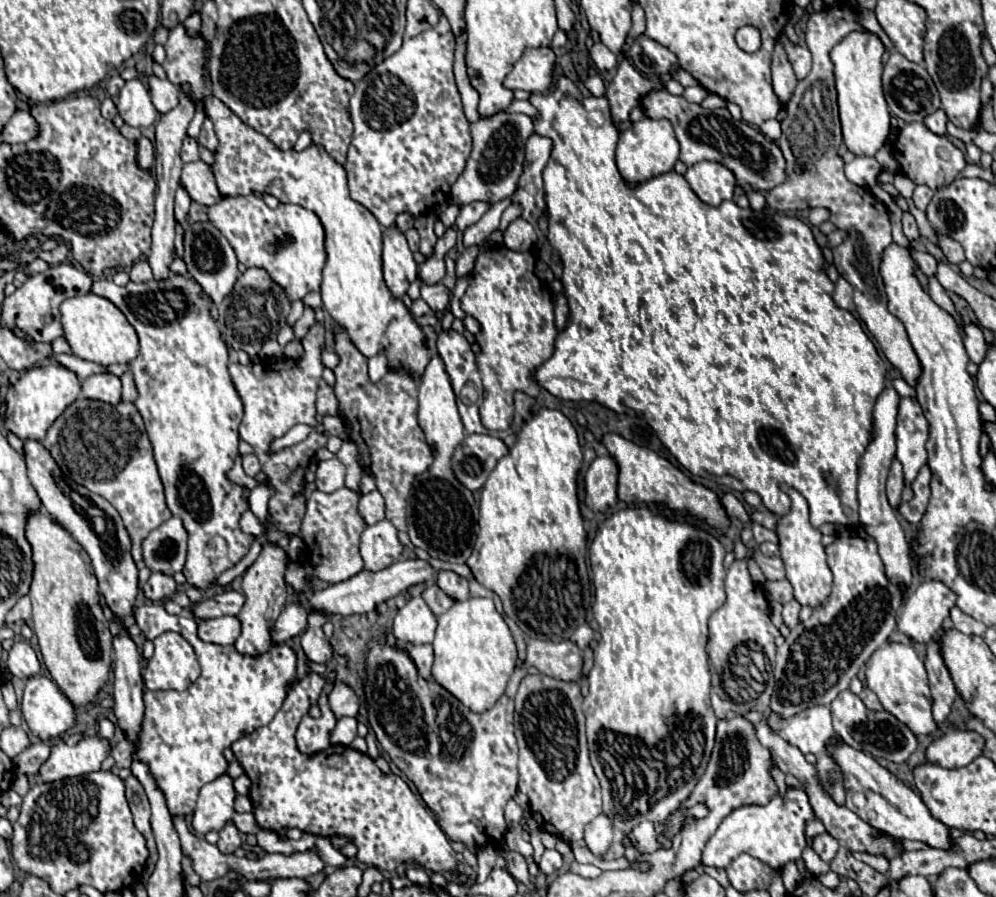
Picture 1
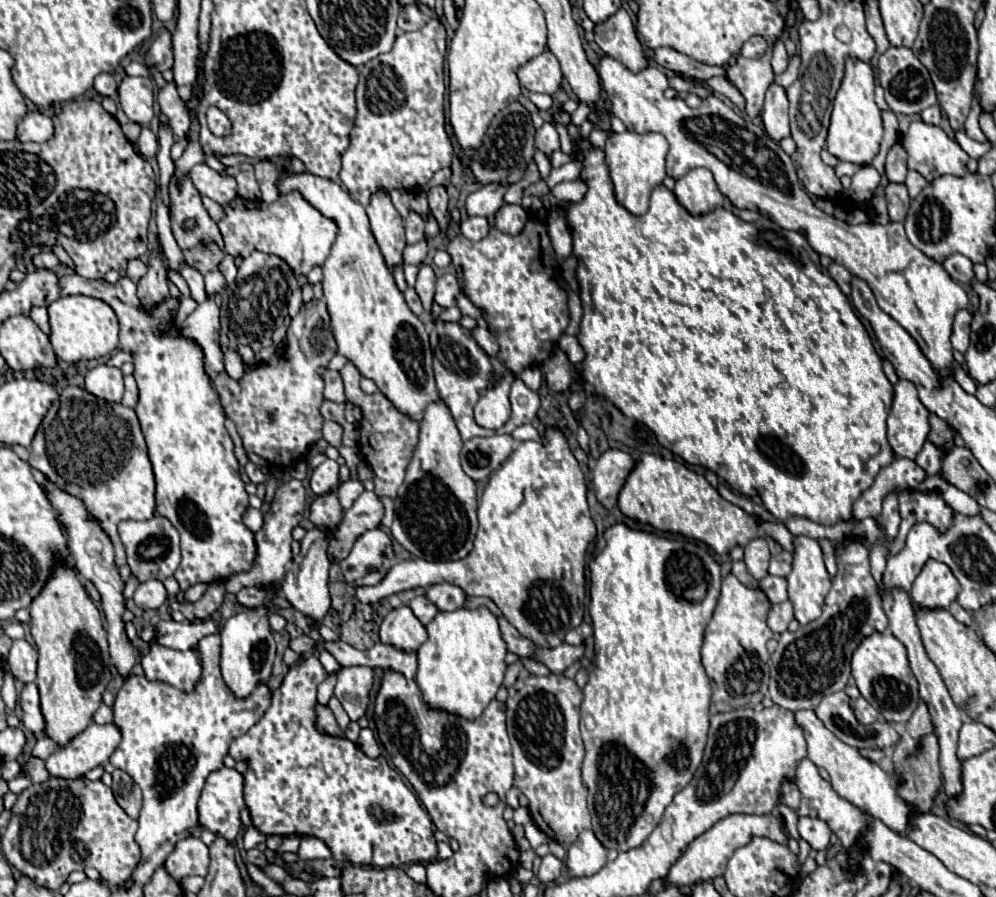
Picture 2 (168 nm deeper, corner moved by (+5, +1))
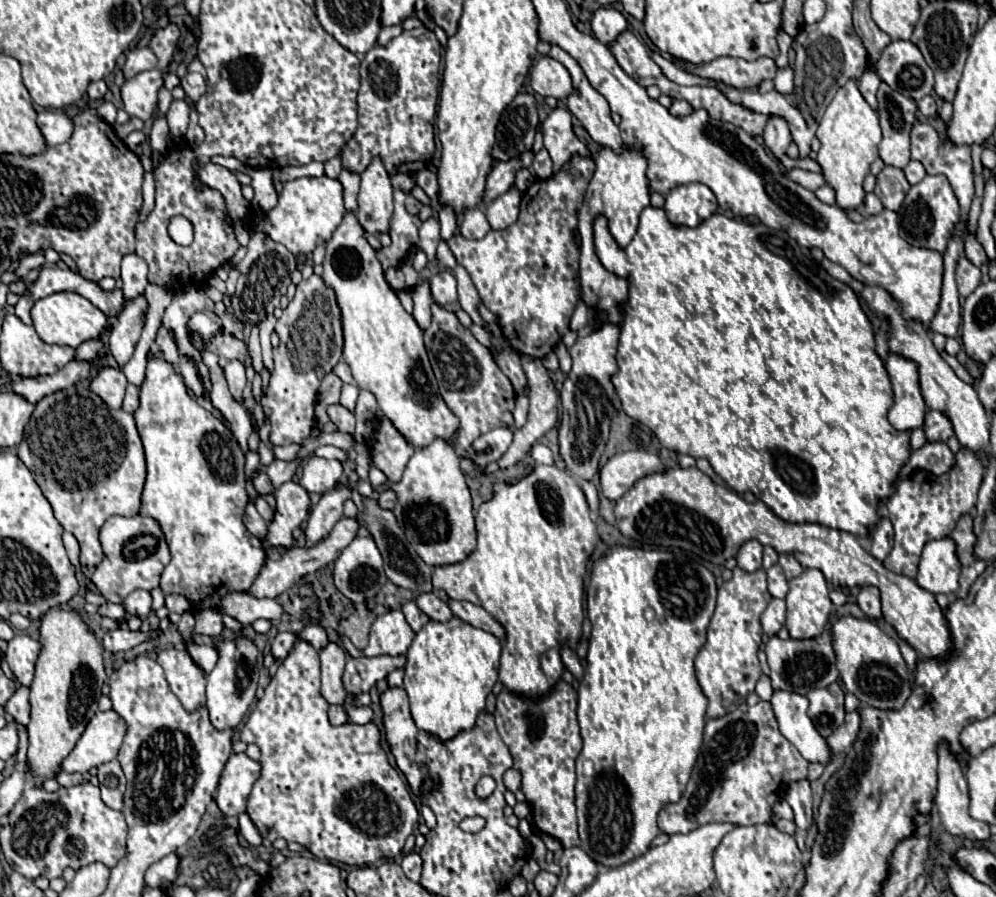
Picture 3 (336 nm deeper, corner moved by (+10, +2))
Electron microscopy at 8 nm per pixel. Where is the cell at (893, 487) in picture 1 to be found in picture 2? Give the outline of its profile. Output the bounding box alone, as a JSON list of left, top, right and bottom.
[881,492,899,542]

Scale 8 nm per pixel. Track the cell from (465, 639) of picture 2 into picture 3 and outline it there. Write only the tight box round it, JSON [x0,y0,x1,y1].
[404,617,500,739]

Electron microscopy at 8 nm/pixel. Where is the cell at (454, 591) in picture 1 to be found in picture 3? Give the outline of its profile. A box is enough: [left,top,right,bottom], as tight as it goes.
[416,591,452,621]

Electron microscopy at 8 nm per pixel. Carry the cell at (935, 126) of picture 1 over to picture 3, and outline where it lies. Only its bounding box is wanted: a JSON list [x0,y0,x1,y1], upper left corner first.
[918,97,936,117]

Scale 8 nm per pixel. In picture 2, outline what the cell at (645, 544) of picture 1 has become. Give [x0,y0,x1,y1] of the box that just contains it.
[581,524,721,850]

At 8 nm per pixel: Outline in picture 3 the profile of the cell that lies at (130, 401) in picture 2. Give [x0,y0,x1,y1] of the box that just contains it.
[122,385,138,413]

